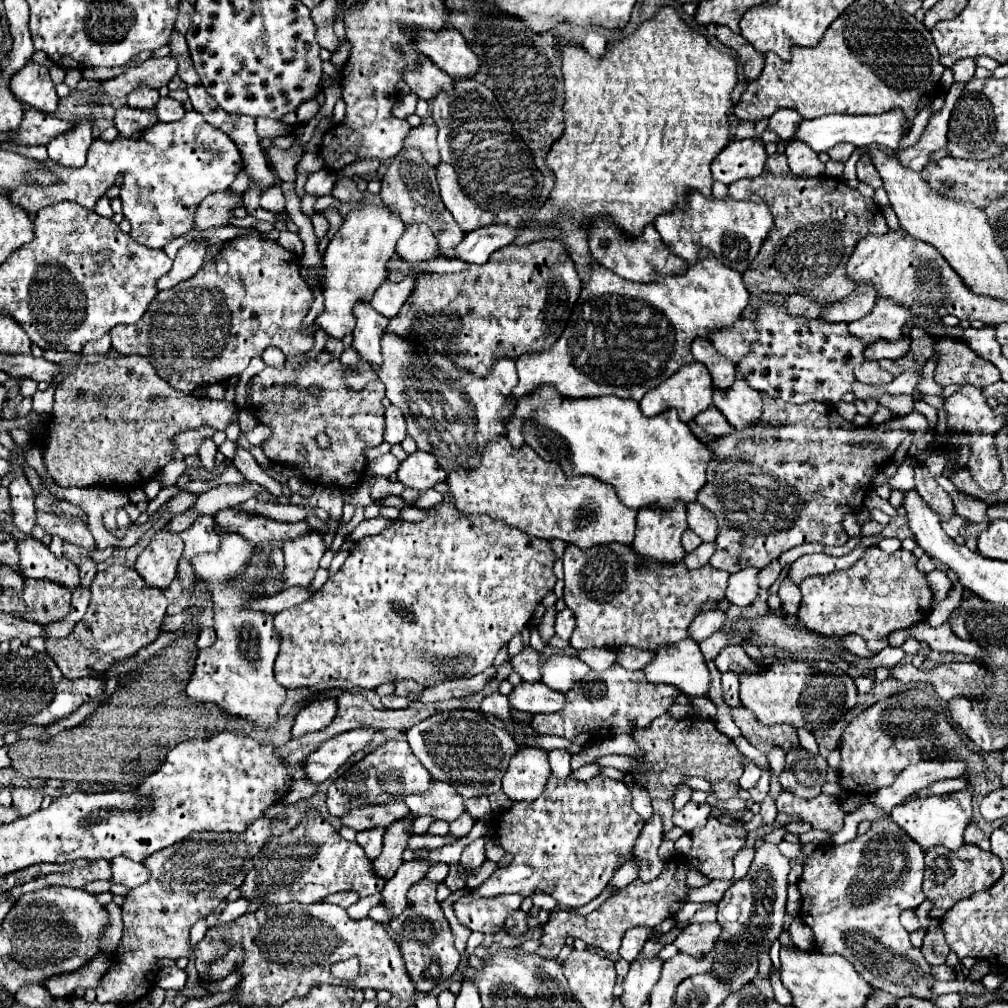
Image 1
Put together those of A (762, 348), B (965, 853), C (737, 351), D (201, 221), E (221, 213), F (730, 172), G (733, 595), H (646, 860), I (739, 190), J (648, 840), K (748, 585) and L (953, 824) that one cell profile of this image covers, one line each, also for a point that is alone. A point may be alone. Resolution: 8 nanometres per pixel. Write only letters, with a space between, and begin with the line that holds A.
A
B
C
D E
F
G K
H J
I
L

